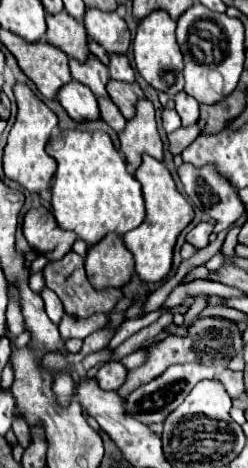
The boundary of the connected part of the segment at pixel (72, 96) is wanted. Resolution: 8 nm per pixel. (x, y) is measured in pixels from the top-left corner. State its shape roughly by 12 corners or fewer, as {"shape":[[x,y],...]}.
{"shape":[[78,81],[56,99],[74,121],[100,117],[96,95]]}

